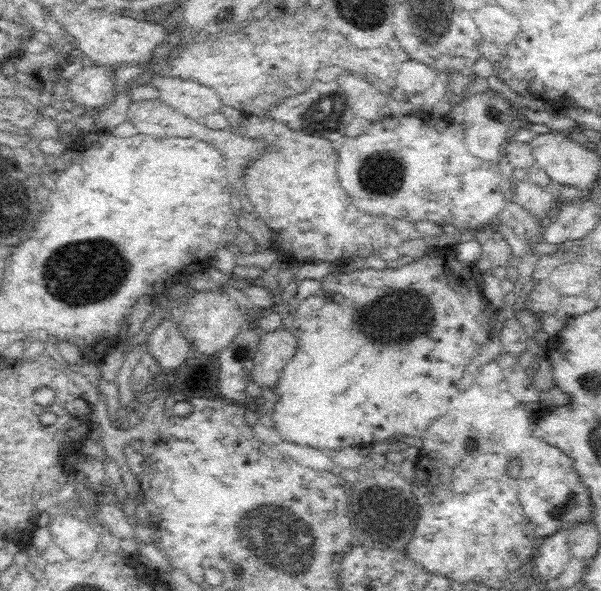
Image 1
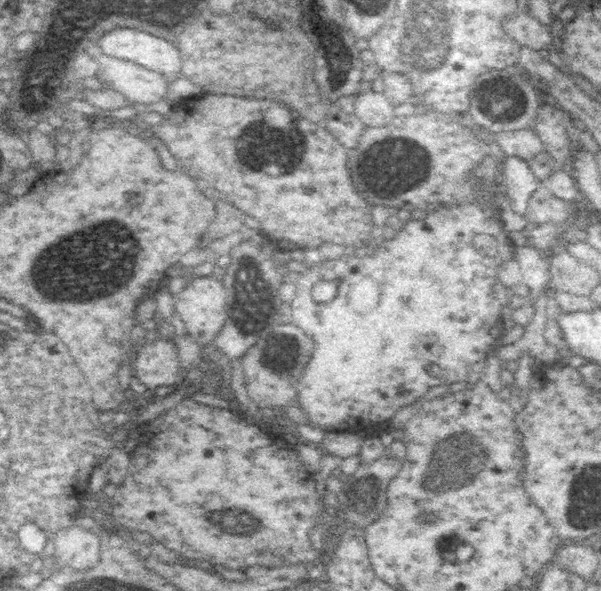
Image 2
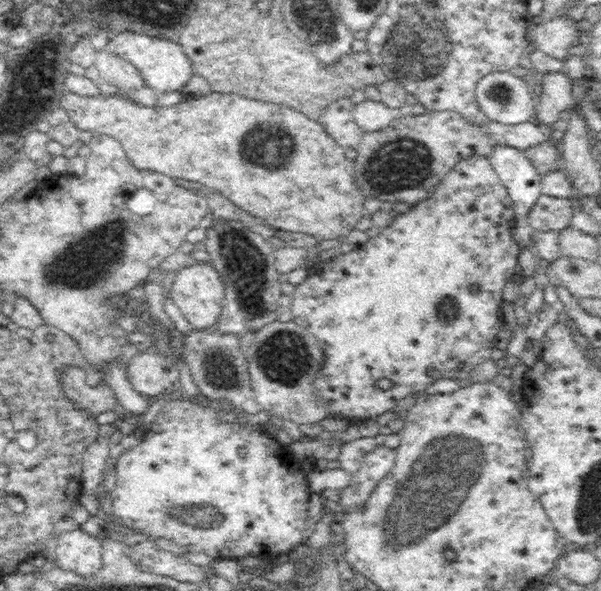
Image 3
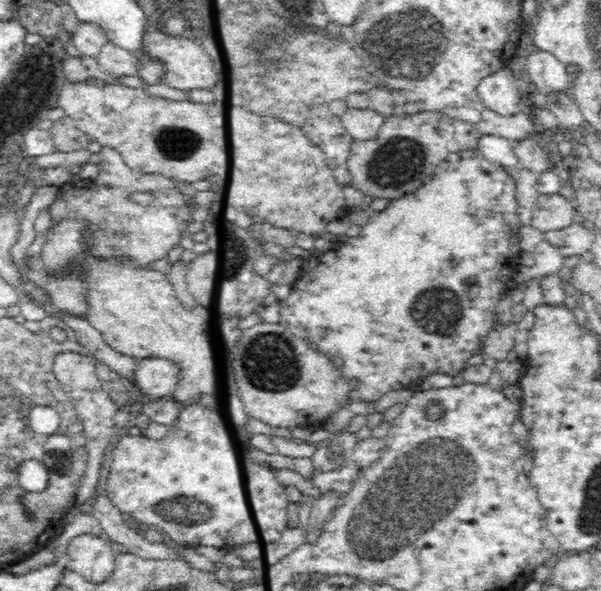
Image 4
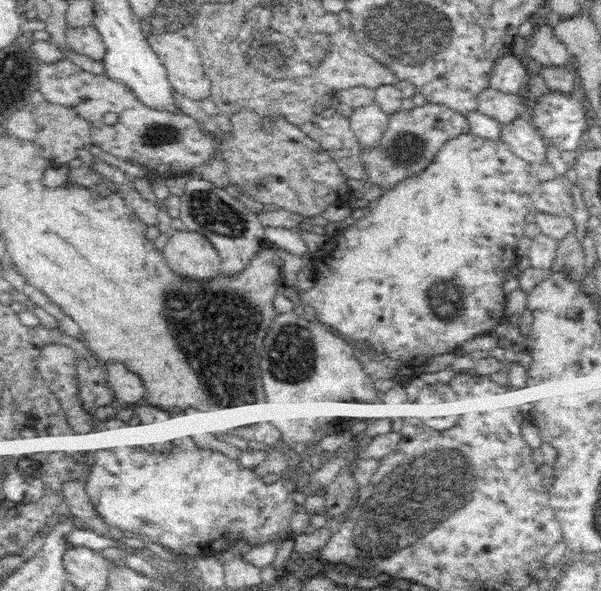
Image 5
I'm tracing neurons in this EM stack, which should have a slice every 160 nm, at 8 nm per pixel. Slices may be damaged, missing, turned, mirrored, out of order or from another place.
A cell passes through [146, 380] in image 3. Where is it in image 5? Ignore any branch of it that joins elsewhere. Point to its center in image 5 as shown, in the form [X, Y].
[126, 384]

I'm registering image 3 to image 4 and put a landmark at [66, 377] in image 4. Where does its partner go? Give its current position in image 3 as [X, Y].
[55, 378]

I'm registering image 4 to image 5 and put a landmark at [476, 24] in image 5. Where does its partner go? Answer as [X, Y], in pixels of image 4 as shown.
[470, 31]

